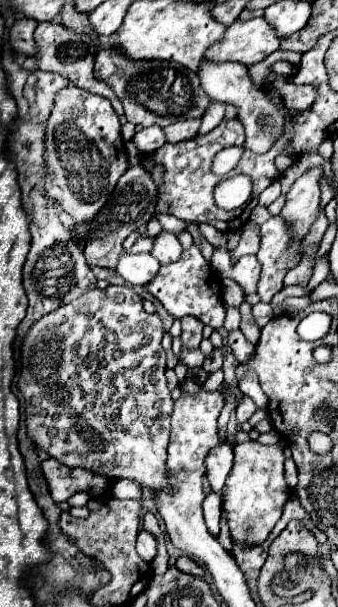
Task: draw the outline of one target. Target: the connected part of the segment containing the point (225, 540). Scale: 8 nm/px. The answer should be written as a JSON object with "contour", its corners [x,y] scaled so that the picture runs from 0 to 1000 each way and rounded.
{"contour":[[[657,840],[654,855],[651,855],[651,883],[645,885],[654,898],[689,916],[689,900],[683,896],[683,886],[675,873],[669,843]]]}

